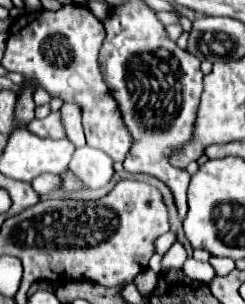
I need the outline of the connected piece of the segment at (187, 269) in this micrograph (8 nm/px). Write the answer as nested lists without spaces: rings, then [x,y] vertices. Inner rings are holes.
[[[188,258],[182,270],[184,270],[184,274],[186,274],[190,280],[200,280],[200,282],[204,282],[204,284],[208,284],[210,278],[216,276],[214,268],[212,268],[208,262],[198,262],[198,260],[194,260],[194,258]]]

